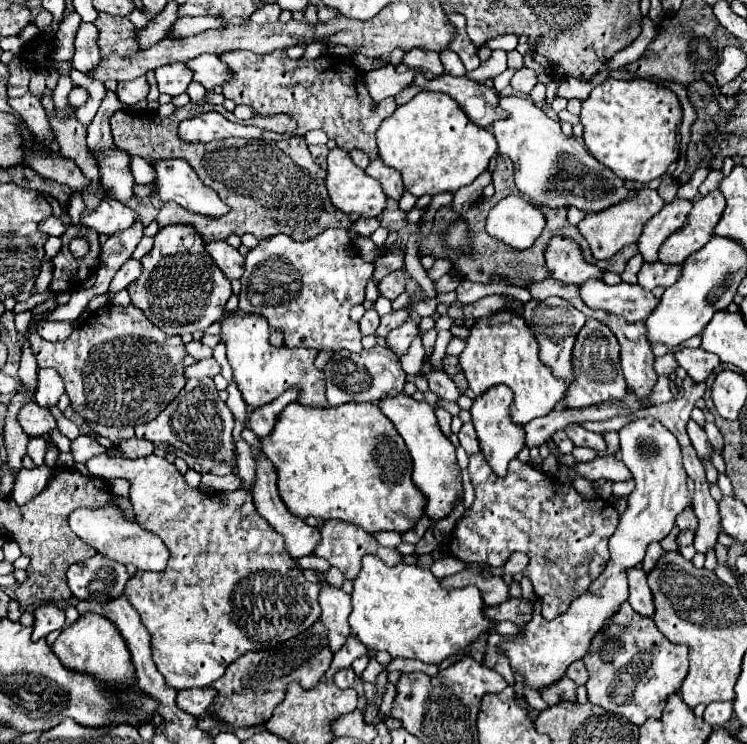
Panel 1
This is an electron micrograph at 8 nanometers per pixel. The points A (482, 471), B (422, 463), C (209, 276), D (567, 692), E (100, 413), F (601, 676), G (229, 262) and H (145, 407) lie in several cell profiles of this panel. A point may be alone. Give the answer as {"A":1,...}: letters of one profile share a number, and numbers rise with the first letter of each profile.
{"A":1,"B":2,"C":3,"D":4,"E":5,"F":6,"G":7,"H":5}

